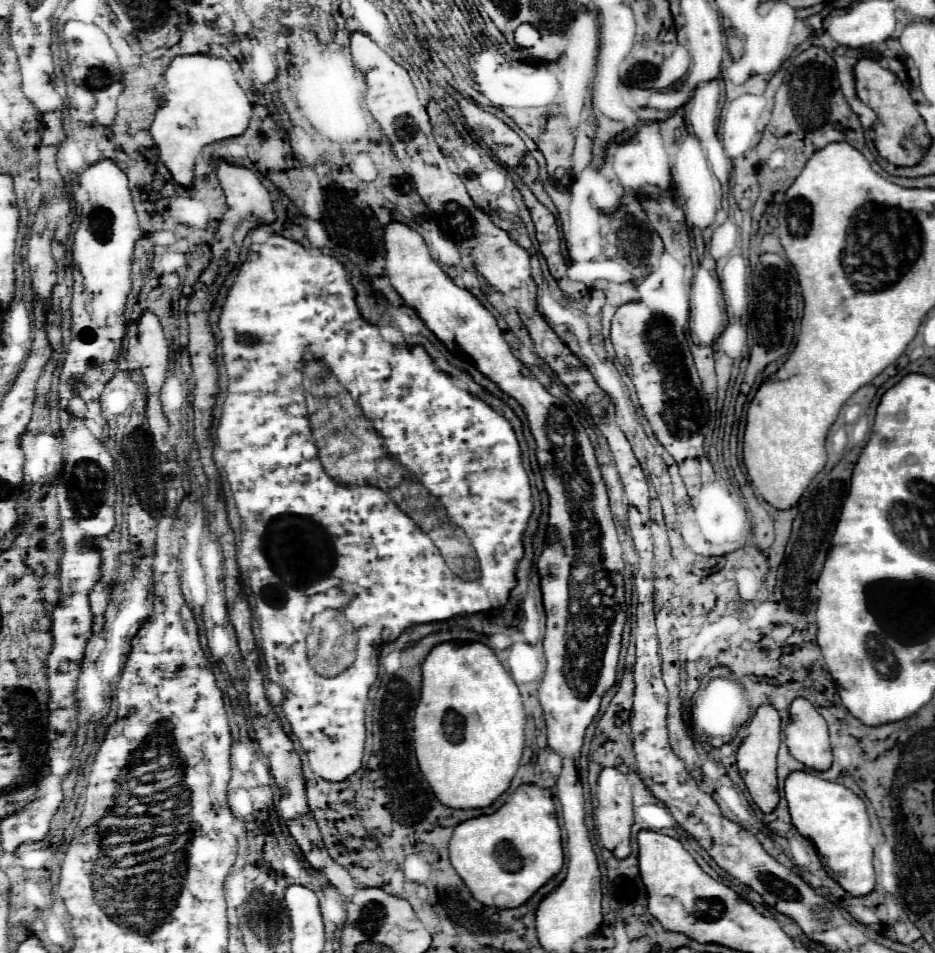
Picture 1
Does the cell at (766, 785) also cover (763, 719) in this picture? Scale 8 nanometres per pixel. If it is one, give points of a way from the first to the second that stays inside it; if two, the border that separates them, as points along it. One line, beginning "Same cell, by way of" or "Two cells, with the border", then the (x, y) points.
Same cell, by way of (764, 770)

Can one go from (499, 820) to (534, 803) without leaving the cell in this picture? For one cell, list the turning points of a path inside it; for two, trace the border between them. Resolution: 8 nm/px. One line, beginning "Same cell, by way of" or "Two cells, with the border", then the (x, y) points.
Same cell, by way of (517, 818)

